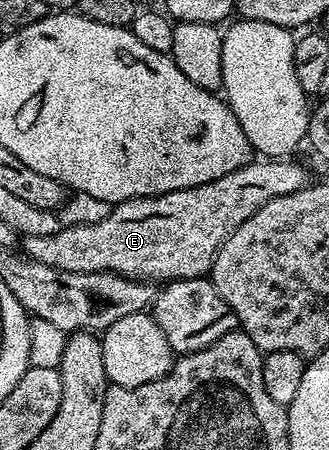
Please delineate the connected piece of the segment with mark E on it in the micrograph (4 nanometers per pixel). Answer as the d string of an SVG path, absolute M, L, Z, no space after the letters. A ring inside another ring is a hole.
M257 158L244 164L239 170L223 174L223 178L215 178L215 182L207 182L203 186L175 190L162 196L137 196L133 200L124 200L122 204L110 207L103 222L61 228L55 234L46 236L24 237L24 255L43 262L43 266L68 272L114 272L116 276L146 282L200 280L212 273L217 251L223 246L223 242L231 234L235 234L235 230L239 230L239 226L243 226L243 222L247 222L247 218L251 218L251 214L255 214L259 206L271 202L271 198L295 194L295 190L310 183L311 177L305 173L304 166L292 162L289 158Z

